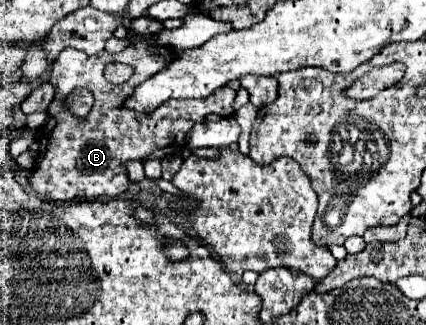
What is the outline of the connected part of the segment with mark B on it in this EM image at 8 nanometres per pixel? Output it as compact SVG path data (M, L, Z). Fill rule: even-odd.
M146 43L128 45L120 53L108 53L106 49L96 55L88 55L78 49L62 49L52 63L50 83L56 95L48 107L48 121L38 129L40 155L30 173L30 187L36 193L48 195L56 201L68 199L116 199L128 189L128 175L124 161L128 159L156 159L184 149L184 137L196 121L214 113L214 93L204 99L170 99L164 101L154 113L134 113L124 107L126 97L134 93L134 87L146 81L150 75L162 71L174 59L174 51L168 47L152 47ZM120 61L134 67L134 75L124 85L106 85L104 65ZM78 87L86 87L94 95L92 113L84 119L74 117L66 109L66 97Z

